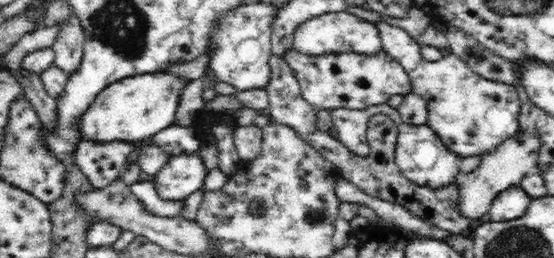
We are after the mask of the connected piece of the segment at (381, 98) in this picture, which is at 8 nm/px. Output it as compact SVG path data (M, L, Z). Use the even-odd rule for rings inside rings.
M289 49L283 54L283 58L296 75L303 99L317 110L365 109L370 105L386 104L391 95L404 96L411 93L408 73L383 49L377 55L345 51L319 57Z

